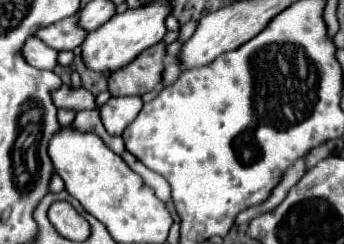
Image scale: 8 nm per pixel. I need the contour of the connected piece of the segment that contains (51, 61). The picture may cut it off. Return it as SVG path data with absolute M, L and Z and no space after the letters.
M32 38L28 44L24 44L24 58L34 68L54 70L58 64L58 50L46 46L40 38Z

